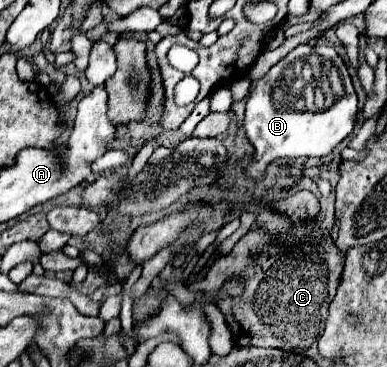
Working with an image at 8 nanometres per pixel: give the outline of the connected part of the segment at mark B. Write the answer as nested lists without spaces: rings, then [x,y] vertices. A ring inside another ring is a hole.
[[[301,44],[279,60],[257,84],[247,100],[245,132],[255,146],[255,164],[251,178],[258,182],[264,177],[269,162],[275,158],[321,158],[331,154],[357,124],[357,94],[349,80],[349,72],[335,48],[327,44]],[[291,66],[291,78],[279,78]],[[329,68],[337,68],[343,84],[343,94],[335,100],[315,100],[315,88],[305,86],[305,76],[327,76]]]

